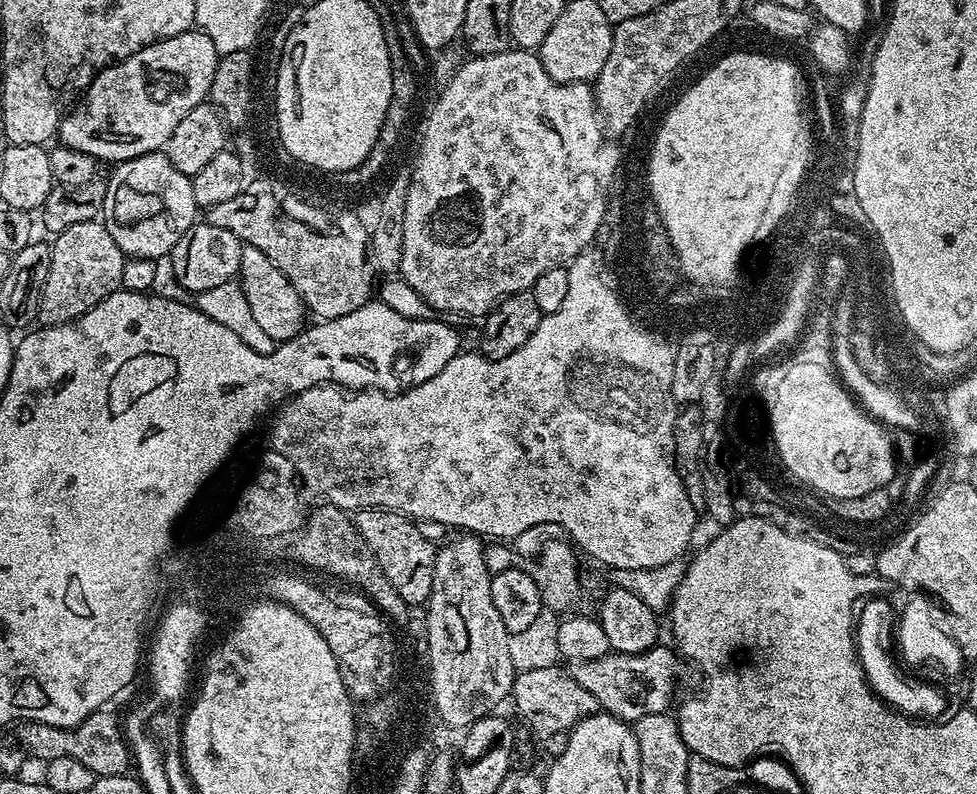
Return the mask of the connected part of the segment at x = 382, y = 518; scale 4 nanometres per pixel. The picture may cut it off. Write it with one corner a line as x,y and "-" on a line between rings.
372,508
370,512
357,511
352,521
375,563
382,568
401,598
410,606
425,605
432,594
432,562
436,546
419,529
421,527
411,517
384,508

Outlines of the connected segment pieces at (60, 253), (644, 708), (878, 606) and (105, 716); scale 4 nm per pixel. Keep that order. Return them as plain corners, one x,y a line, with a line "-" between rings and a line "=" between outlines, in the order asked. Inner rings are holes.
99,219
78,222
66,230
55,233
51,241
49,274
40,292
35,319
43,327
69,324
86,314
110,294
121,291
124,251
110,238
110,230
=
657,646
642,654
609,651
597,660
582,660
571,665
572,677
594,694
597,705
619,720
635,722
644,716
667,709
668,699
676,692
676,675
682,660
671,647
=
875,596
867,599
858,610
856,618
856,644
857,656
863,666
864,675
867,677
873,692
890,705
893,709
908,716
926,714
928,718
941,717
948,705
948,700
938,692
924,688
911,680
901,679
895,675
891,659
887,656
886,643
889,642
889,624
891,624
893,603
884,600
885,597
=
109,710
91,712
77,728
59,728
49,724
24,722
19,725
19,747
30,757
37,756
40,762
54,758
78,758
84,766
94,770
97,777
122,775
130,768
130,747
124,736
121,721

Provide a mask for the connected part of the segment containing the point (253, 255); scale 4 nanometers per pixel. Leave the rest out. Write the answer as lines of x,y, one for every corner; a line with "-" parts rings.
244,247
238,281
259,329
269,338
275,342
293,340
305,327
306,307
303,298
286,278
286,274
282,274
282,270
278,270
278,266
274,266
274,262
270,262
270,258
262,254
262,250

